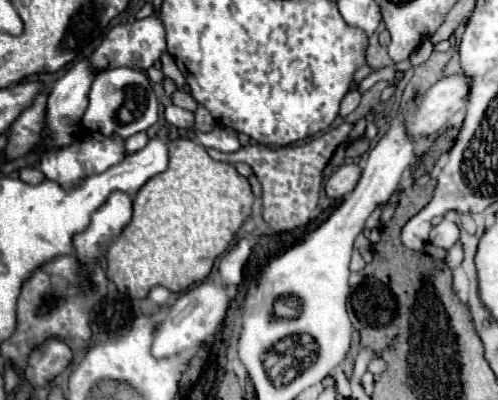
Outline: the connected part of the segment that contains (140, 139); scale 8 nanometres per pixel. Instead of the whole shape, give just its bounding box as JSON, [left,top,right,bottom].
[125,132,149,154]

